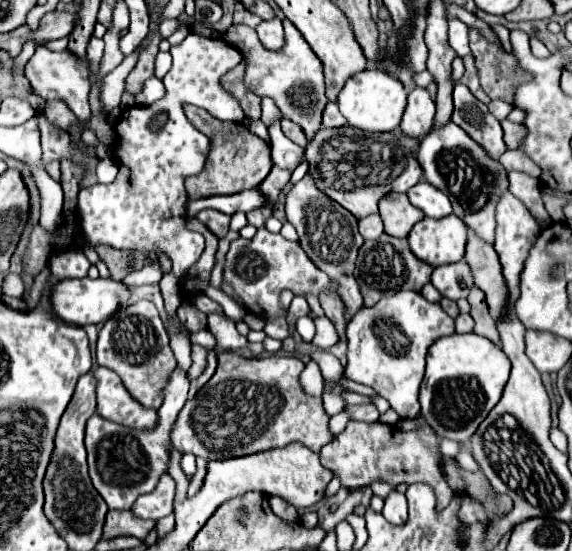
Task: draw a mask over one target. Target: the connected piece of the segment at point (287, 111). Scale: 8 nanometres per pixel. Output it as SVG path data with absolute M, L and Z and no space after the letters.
M284 19L284 33L286 33L286 47L276 53L264 48L256 31L244 24L230 25L224 39L234 47L238 47L248 59L246 77L244 77L246 87L260 97L266 95L274 99L274 103L282 111L282 117L298 123L306 131L306 137L310 137L314 135L314 131L322 127L322 111L324 111L324 105L328 103L324 95L322 63L314 55L310 45L304 41L302 33L288 19Z

